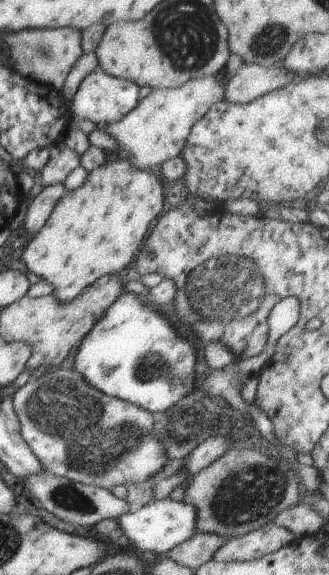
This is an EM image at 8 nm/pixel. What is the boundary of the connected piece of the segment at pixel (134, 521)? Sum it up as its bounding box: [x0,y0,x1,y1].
[119,497,197,554]

